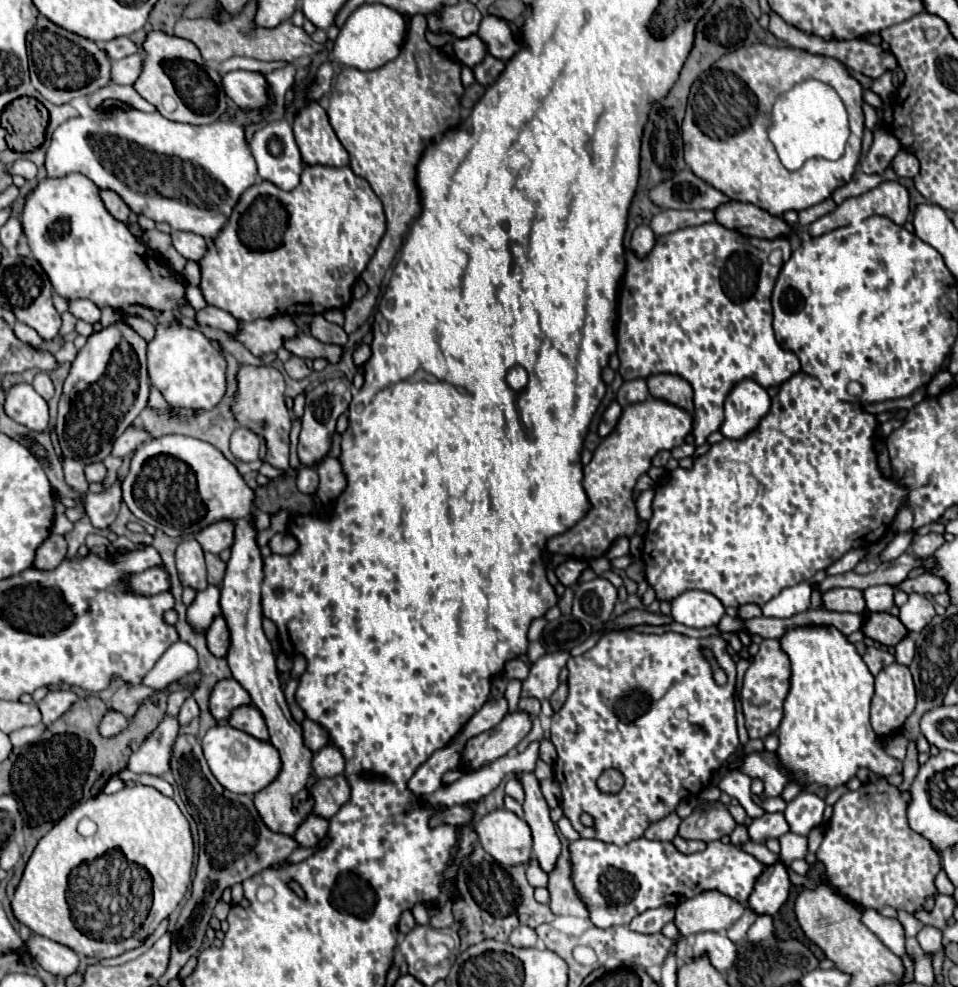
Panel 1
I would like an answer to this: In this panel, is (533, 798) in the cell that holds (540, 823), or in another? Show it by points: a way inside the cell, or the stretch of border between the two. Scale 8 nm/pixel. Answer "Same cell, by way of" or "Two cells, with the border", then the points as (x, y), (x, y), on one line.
Same cell, by way of (544, 820)

